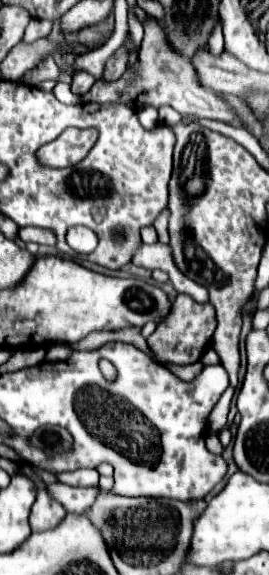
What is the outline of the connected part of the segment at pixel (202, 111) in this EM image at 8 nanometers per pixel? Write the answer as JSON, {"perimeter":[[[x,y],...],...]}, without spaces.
{"perimeter":[[[148,22],[148,26],[144,28],[144,40],[142,40],[142,48],[138,54],[138,62],[130,66],[124,72],[124,76],[114,82],[96,80],[90,92],[86,92],[80,100],[96,102],[96,104],[128,104],[128,108],[132,108],[134,112],[142,110],[144,106],[154,106],[154,108],[170,106],[182,116],[214,118],[214,120],[228,122],[232,126],[240,126],[230,106],[220,96],[212,94],[210,90],[198,84],[192,64],[184,56],[180,56],[180,52],[176,52],[172,44],[168,44],[168,38],[164,36],[164,32],[158,28],[156,22],[154,24]]]}

